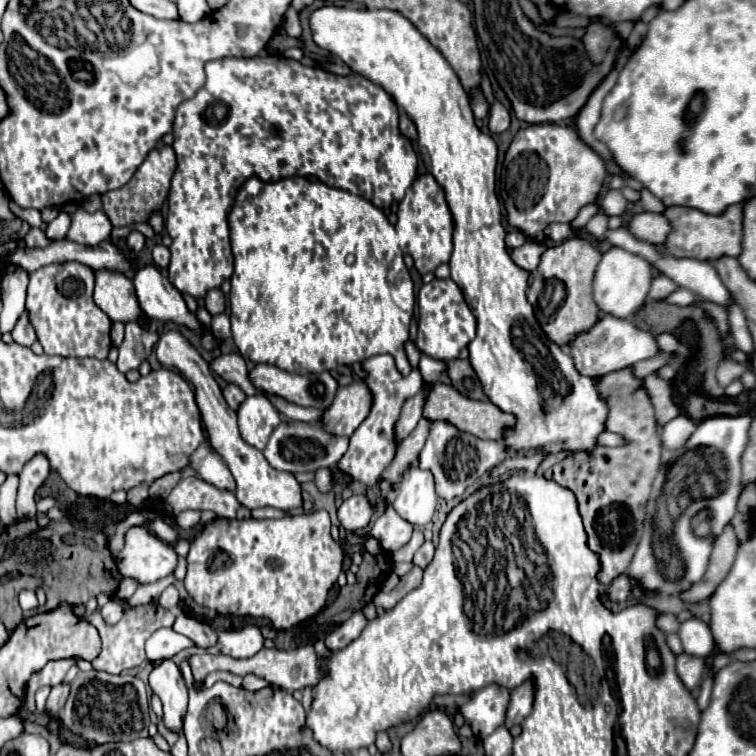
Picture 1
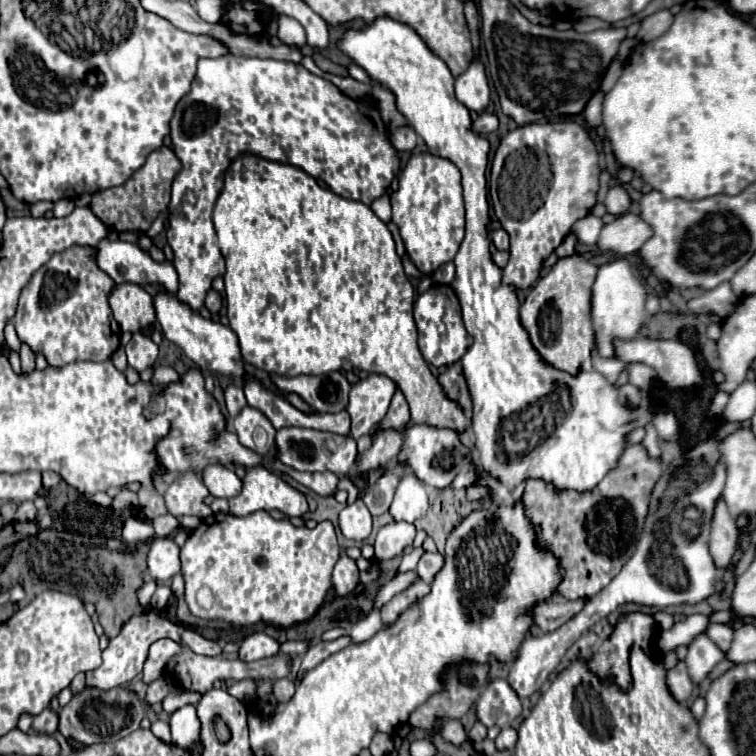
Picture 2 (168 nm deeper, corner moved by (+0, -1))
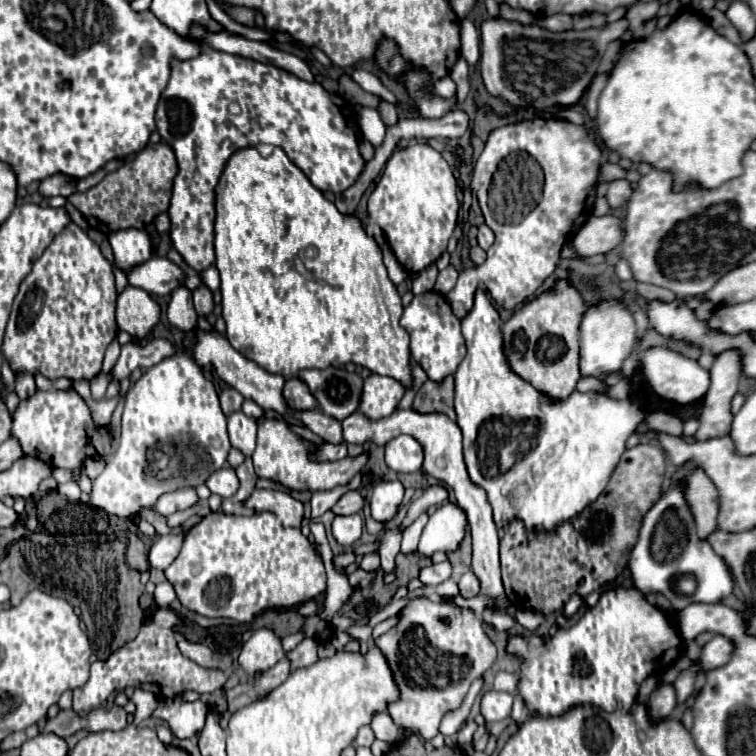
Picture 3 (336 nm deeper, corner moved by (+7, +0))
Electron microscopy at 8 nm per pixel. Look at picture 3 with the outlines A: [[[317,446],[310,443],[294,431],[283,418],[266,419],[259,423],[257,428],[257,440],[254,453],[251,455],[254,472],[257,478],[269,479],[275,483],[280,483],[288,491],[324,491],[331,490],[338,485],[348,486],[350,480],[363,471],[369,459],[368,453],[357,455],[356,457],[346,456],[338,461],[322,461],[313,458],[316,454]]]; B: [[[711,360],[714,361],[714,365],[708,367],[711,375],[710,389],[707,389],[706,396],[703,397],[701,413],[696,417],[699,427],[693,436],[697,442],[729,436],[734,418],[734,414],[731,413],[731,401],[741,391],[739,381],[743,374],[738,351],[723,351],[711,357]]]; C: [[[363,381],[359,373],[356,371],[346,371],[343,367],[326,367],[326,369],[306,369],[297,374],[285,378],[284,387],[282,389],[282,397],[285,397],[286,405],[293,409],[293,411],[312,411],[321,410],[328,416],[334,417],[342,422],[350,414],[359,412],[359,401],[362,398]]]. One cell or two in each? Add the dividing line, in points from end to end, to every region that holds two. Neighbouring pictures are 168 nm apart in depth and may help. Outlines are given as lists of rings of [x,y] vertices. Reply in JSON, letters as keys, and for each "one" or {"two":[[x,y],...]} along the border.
{"A":"one","B":"one","C":{"two":[[297,376],[306,383],[309,391],[317,401],[319,409]]}}

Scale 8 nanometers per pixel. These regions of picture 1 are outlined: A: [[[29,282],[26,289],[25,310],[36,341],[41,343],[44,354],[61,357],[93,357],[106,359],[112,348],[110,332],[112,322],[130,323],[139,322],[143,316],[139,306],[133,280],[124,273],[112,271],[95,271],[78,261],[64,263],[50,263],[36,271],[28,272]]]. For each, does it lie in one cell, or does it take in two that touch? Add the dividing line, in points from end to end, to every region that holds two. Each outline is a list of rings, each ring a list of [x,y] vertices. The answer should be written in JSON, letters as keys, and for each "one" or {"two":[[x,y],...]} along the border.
{"A":{"two":[[95,271],[92,299],[112,321]]}}

